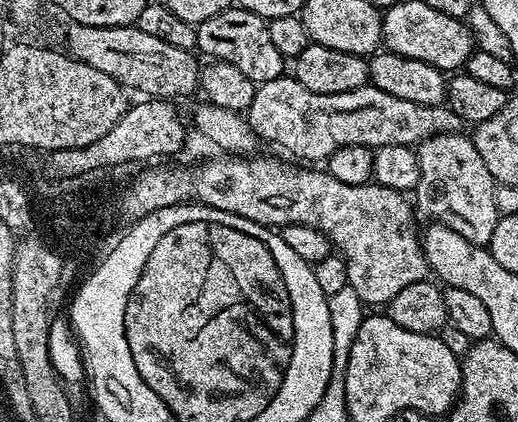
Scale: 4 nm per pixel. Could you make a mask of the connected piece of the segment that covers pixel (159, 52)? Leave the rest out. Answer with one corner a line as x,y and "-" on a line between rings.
75,22
67,25
64,32
64,44
68,55
81,60
88,66
102,70
103,74
117,80
125,89
133,88
144,98
175,98
188,96
199,89
201,65
196,65
197,57
192,52
178,50
178,46
169,46
151,34
142,34
135,26
123,28
103,28
86,26

